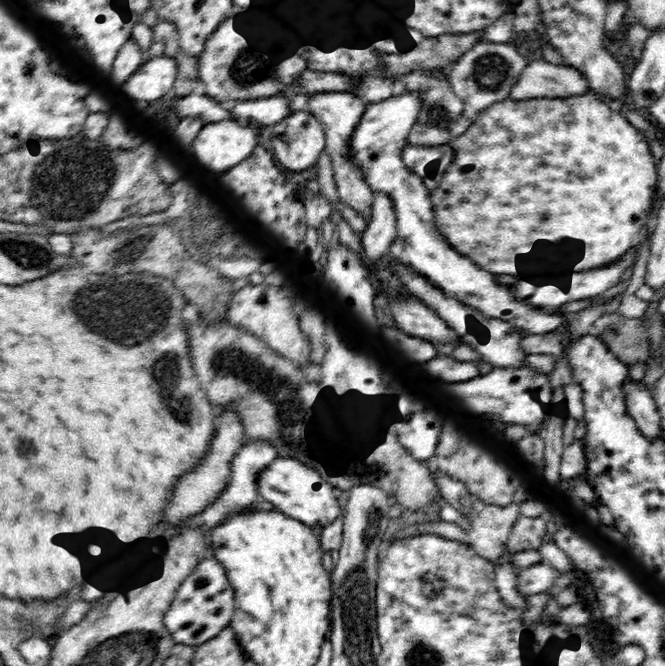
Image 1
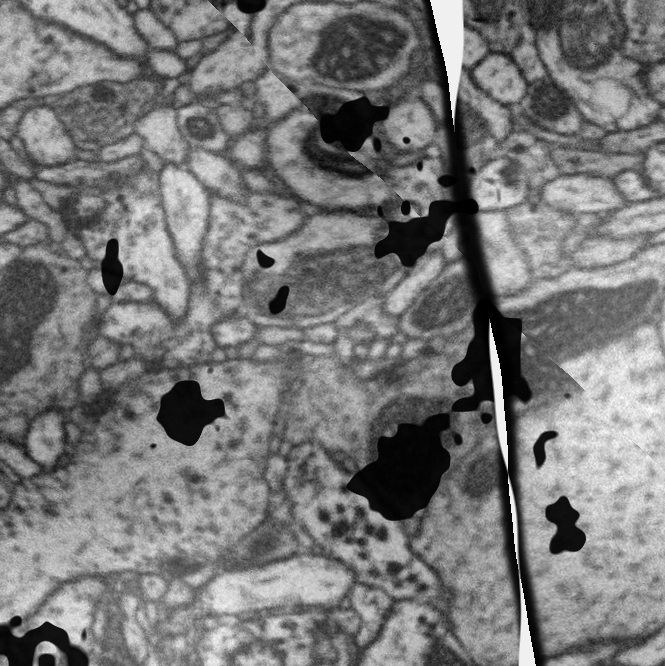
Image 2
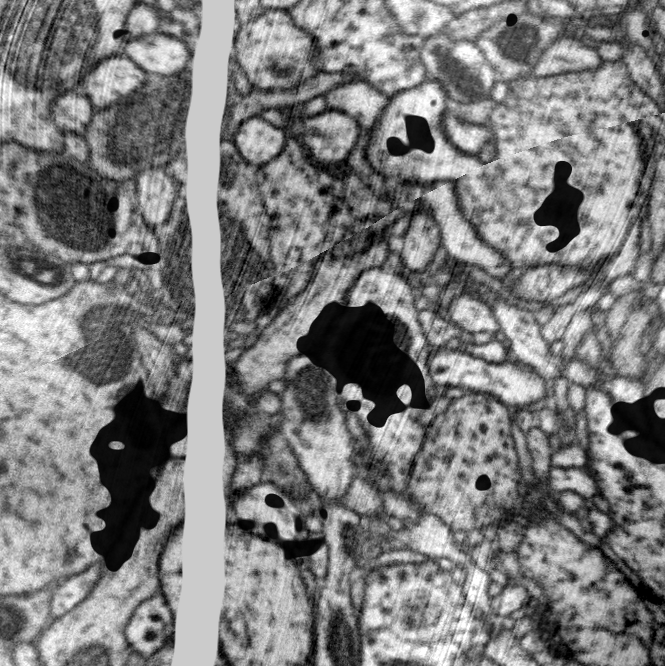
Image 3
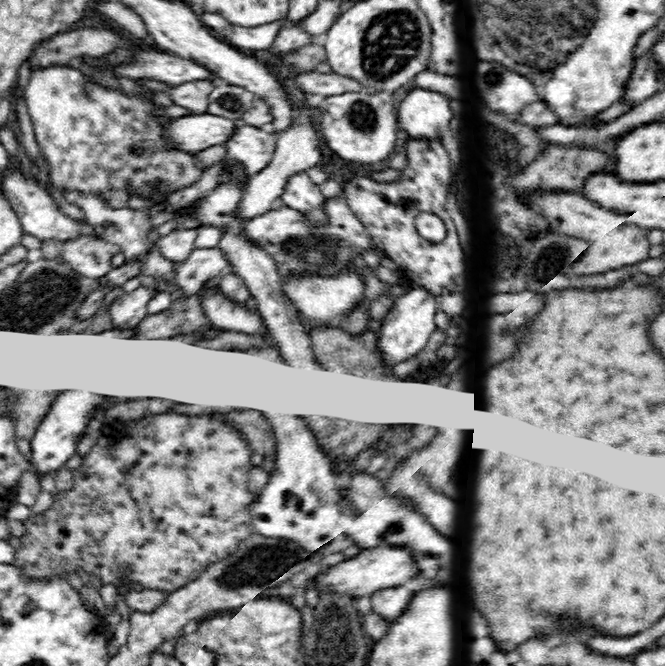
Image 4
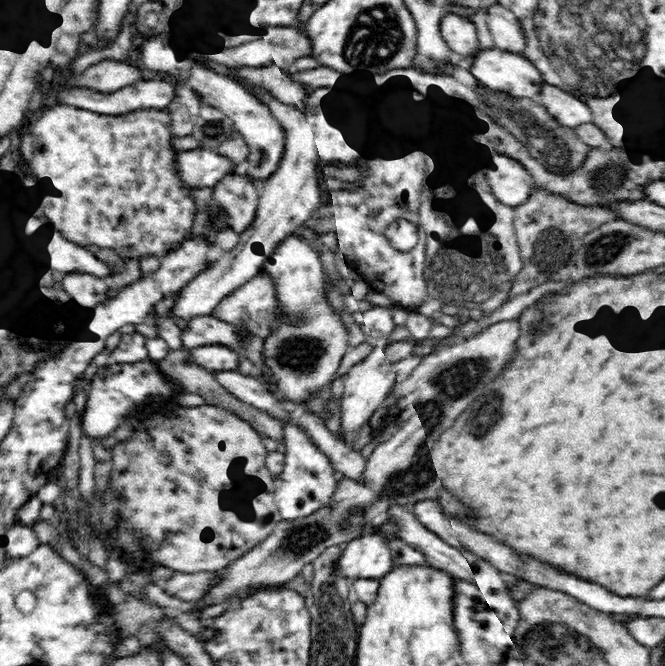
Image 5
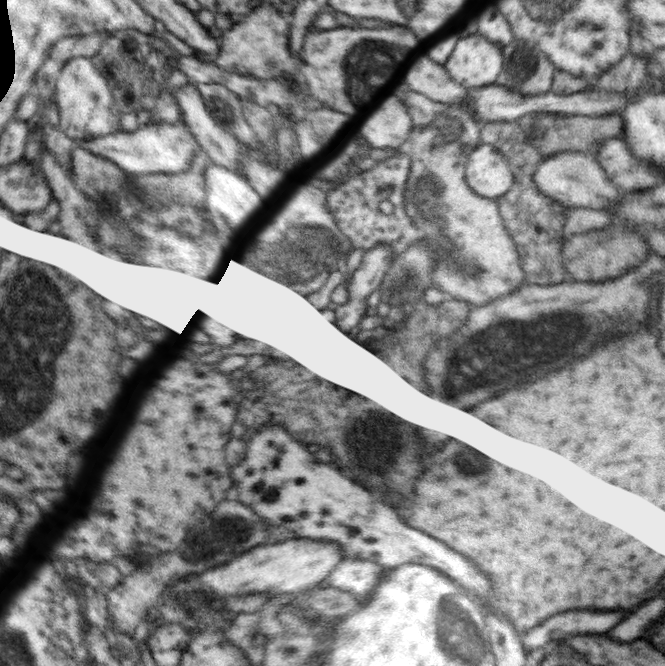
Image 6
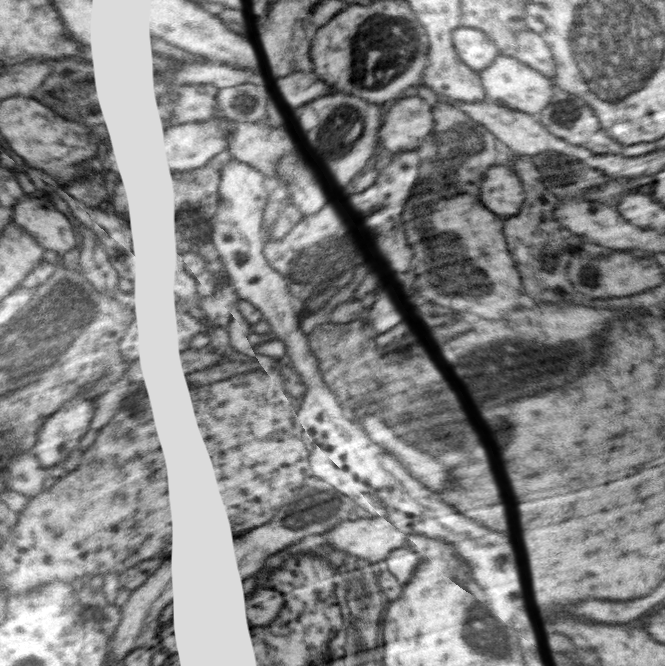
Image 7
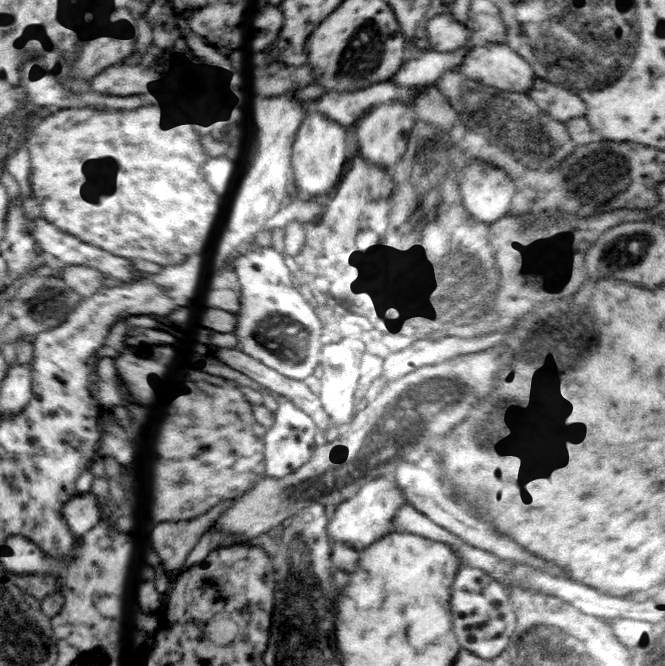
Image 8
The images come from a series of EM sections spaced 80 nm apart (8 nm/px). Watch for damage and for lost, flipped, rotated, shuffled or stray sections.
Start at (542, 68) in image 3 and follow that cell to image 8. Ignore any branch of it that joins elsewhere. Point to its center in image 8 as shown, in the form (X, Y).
(127, 80)

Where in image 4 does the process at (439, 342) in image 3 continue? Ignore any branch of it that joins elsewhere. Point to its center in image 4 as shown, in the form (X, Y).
(200, 266)

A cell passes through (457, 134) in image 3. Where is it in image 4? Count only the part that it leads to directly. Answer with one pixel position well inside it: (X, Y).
(193, 134)

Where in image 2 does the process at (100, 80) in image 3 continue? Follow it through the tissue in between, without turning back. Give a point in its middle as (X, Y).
(498, 76)

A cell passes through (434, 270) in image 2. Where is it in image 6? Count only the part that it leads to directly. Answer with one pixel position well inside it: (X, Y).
(365, 281)

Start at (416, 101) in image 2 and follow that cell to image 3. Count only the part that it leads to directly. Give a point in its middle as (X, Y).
(258, 142)

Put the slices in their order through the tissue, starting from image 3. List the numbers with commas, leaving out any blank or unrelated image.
3, 1, 8, 5, 4, 7, 6, 2

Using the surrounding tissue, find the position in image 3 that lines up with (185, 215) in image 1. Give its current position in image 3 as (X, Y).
(161, 268)

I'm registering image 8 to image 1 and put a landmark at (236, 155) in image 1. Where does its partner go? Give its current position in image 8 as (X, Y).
(377, 151)

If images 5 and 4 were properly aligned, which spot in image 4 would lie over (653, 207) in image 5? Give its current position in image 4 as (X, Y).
(604, 212)

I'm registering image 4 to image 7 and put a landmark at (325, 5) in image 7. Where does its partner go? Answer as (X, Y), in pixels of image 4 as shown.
(332, 2)

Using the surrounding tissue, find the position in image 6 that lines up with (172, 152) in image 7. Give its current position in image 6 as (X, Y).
(161, 150)

